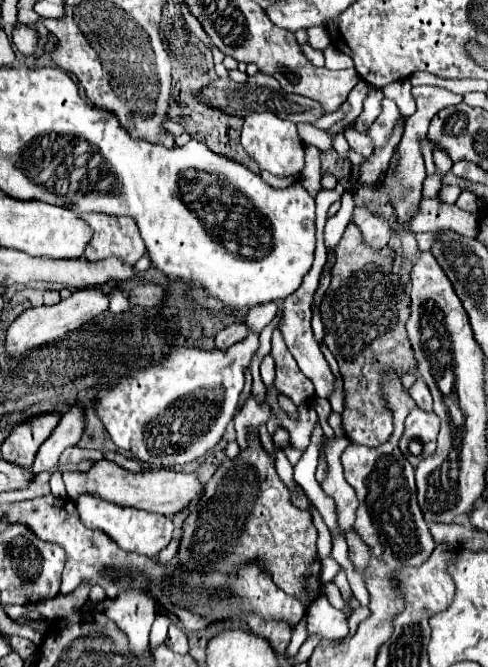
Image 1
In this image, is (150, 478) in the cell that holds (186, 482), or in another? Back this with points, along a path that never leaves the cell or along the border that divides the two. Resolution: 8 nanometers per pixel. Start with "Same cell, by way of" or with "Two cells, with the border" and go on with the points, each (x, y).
Same cell, by way of (168, 485)

